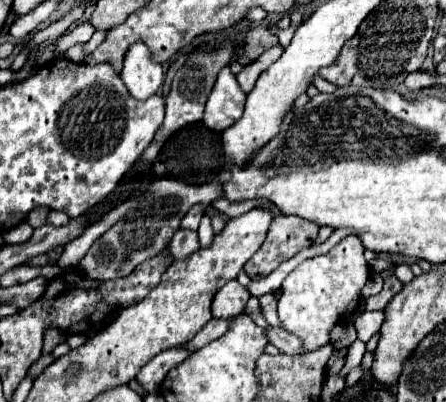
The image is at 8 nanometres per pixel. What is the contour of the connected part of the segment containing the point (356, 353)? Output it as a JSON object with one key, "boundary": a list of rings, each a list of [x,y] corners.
{"boundary":[[[355,341],[351,347],[349,347],[349,353],[347,353],[347,361],[341,370],[341,375],[346,376],[353,367],[357,367],[363,359],[363,353],[365,353],[365,343],[363,341]]]}

